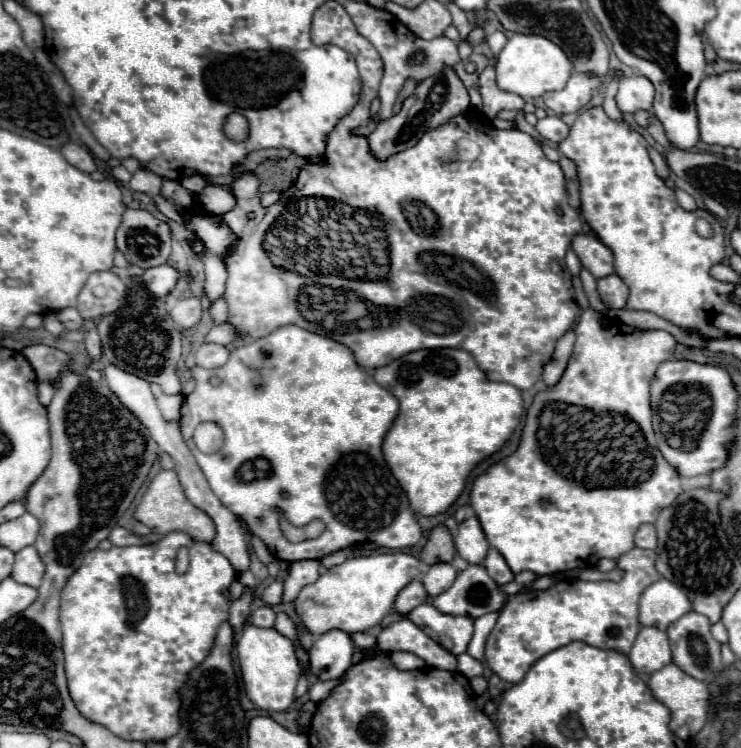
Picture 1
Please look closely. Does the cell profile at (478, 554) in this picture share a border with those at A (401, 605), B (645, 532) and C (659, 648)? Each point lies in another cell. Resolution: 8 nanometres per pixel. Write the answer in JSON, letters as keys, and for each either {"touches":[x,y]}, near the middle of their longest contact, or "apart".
{"A":"apart","B":"apart","C":"apart"}

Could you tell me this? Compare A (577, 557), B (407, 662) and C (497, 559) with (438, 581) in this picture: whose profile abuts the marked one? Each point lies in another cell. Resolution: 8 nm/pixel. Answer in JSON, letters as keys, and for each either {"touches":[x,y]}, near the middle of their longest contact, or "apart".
{"A":"apart","B":"apart","C":"apart"}

